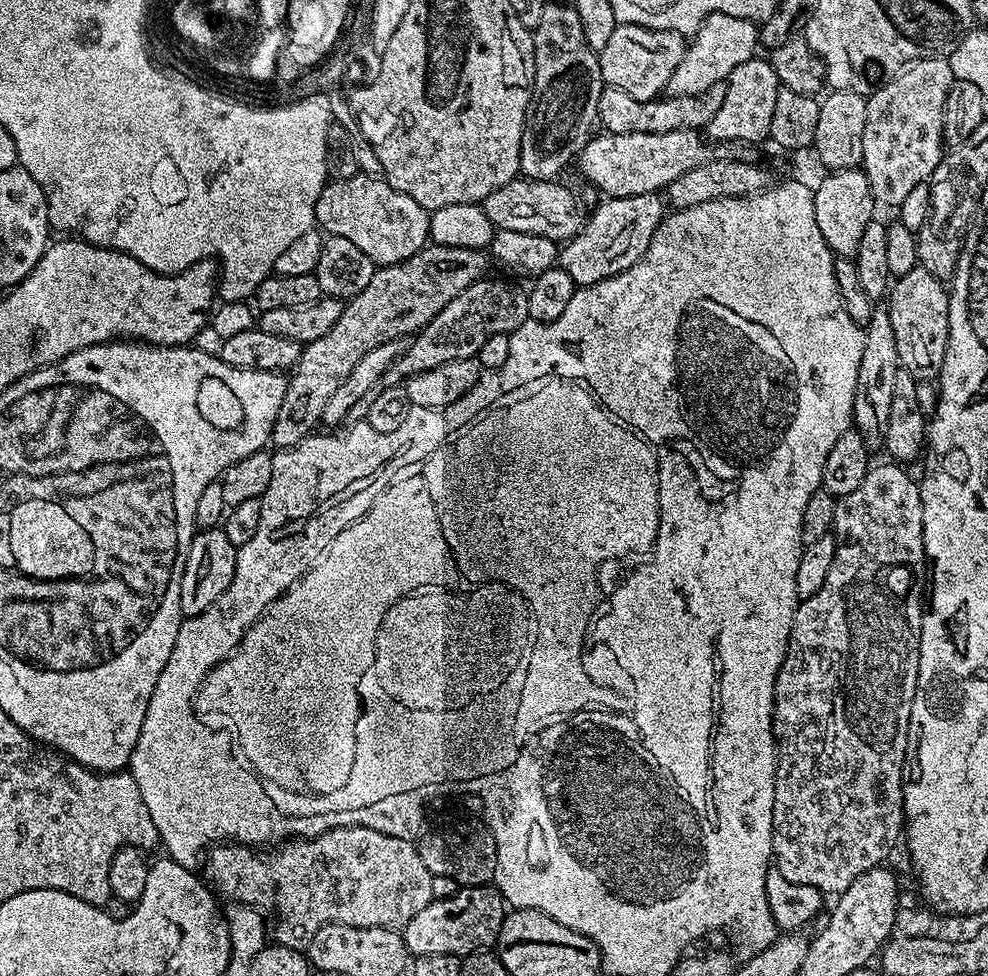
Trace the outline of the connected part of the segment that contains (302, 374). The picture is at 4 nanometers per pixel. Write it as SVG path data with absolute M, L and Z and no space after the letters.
M429 243L417 256L405 260L403 264L390 264L377 267L374 278L366 285L362 294L352 297L347 301L342 318L334 322L333 328L322 338L303 345L298 363L288 382L288 389L282 398L282 406L278 410L278 418L274 418L274 426L270 437L270 444L273 449L283 450L298 446L308 436L317 431L318 421L322 414L322 406L334 395L334 390L346 382L350 370L358 366L358 361L365 355L370 354L376 346L382 346L391 340L411 337L420 332L430 321L439 314L443 308L462 294L467 287L485 275L484 272L490 263L490 256L487 251L480 248L464 248L454 245L440 245Z

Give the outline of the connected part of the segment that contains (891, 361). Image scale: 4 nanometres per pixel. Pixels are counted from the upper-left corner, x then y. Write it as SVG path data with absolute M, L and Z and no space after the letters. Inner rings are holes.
M884 306L873 307L864 334L862 362L858 362L858 382L854 386L852 403L854 431L863 438L869 449L884 448L884 435L890 418L890 398L894 398L894 378L901 369L898 342L894 342L894 326L891 325L888 309Z

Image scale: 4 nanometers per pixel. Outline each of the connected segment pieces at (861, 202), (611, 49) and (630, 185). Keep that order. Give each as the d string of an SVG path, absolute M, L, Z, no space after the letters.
M848 168L844 172L832 172L821 182L815 185L814 191L814 218L818 218L818 230L822 230L822 238L826 242L828 249L837 257L852 258L855 257L858 250L858 244L862 242L862 230L866 230L866 226L874 219L874 210L877 211L878 205L876 199L872 197L870 190L870 182L866 178L863 170Z
M617 24L610 42L598 53L600 69L605 85L617 88L620 94L639 100L657 99L667 89L674 70L682 62L686 47L685 37L675 32L663 32L657 28Z
M695 128L670 130L666 134L626 134L620 130L617 131L617 136L600 135L593 135L590 143L580 151L578 165L580 164L581 170L592 183L598 184L612 198L650 196L659 193L661 190L667 189L668 184L674 182L674 178L682 178L682 174L702 166L710 158L709 141Z

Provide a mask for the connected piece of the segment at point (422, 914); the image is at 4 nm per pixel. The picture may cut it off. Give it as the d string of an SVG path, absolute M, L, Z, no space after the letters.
M492 886L479 888L457 887L450 898L431 900L410 922L404 925L402 935L413 957L426 954L450 954L461 958L472 952L493 947L506 915L506 901Z

